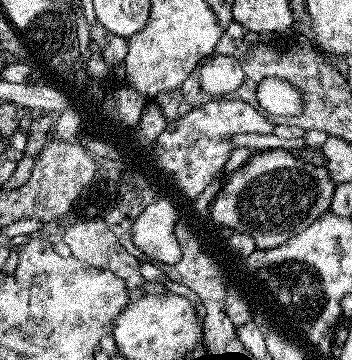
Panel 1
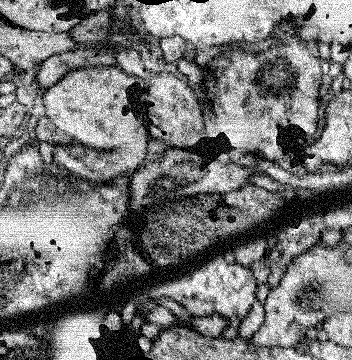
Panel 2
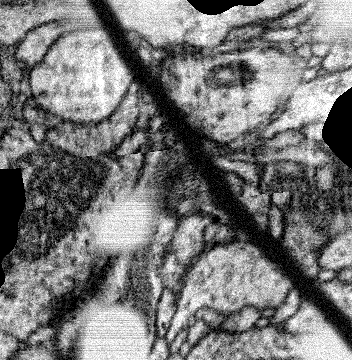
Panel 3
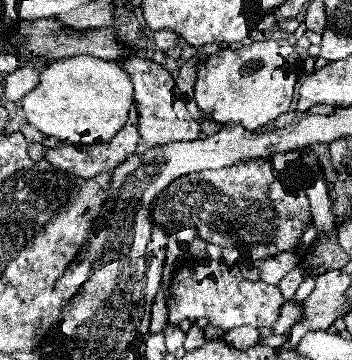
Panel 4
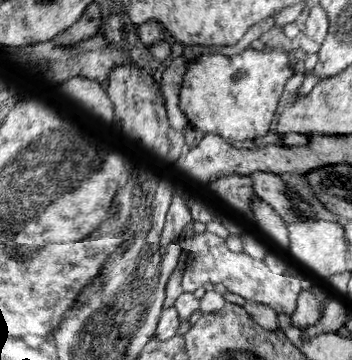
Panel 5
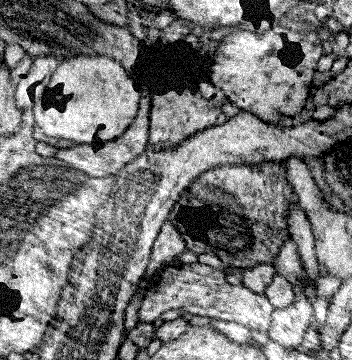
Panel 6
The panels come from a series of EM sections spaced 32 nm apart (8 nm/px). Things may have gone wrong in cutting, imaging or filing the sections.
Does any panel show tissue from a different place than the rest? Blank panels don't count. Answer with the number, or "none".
1

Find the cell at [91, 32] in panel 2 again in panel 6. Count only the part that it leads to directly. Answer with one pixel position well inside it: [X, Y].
[116, 13]

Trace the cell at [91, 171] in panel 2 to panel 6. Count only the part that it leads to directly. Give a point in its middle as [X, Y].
[99, 160]

